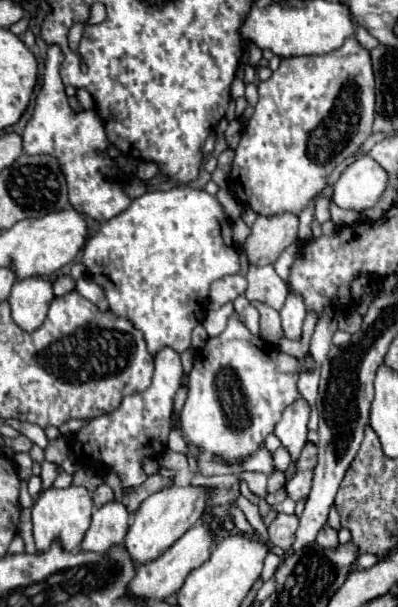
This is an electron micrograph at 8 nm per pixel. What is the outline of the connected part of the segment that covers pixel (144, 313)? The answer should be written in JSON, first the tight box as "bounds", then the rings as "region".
{"bounds":[82,185,240,357],"region":[[[190,185],[144,193],[142,197],[134,199],[128,209],[110,221],[104,221],[86,241],[82,265],[86,267],[88,279],[92,279],[104,291],[108,309],[114,315],[128,319],[134,329],[142,331],[152,357],[164,347],[170,347],[176,353],[184,353],[190,347],[192,329],[206,317],[206,301],[212,281],[240,273],[230,221],[224,217],[222,205],[214,195],[208,195],[206,191],[194,189]]]}

